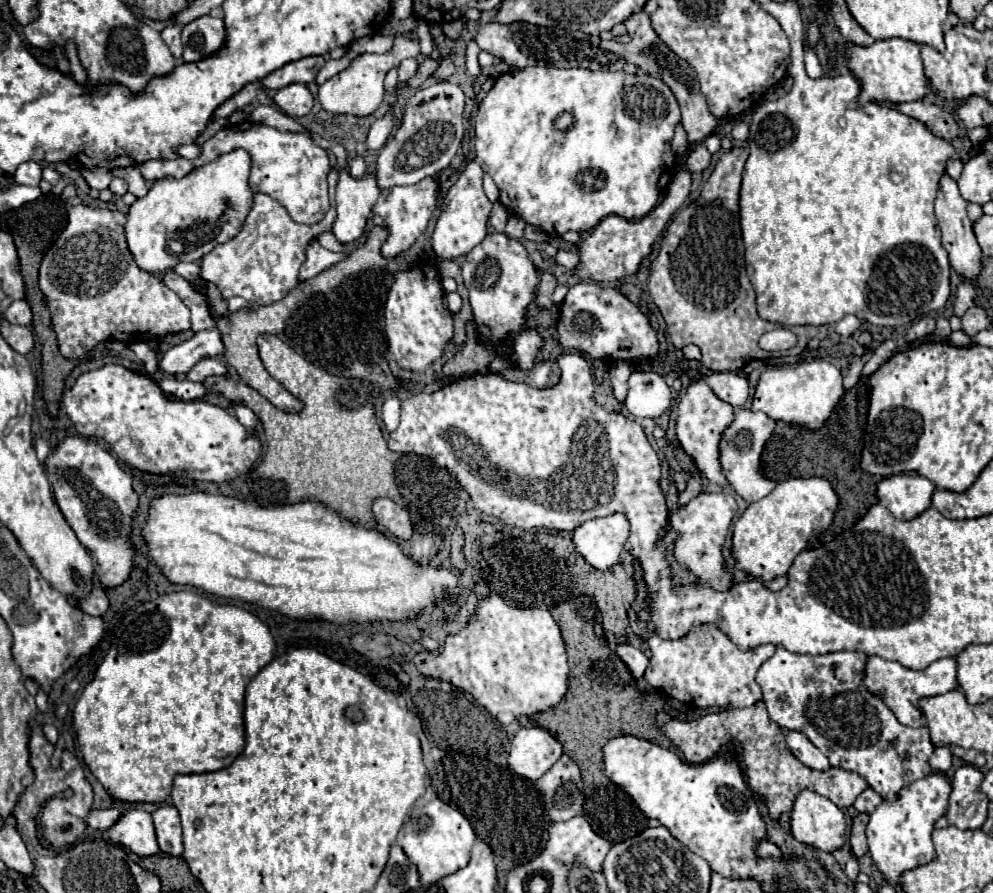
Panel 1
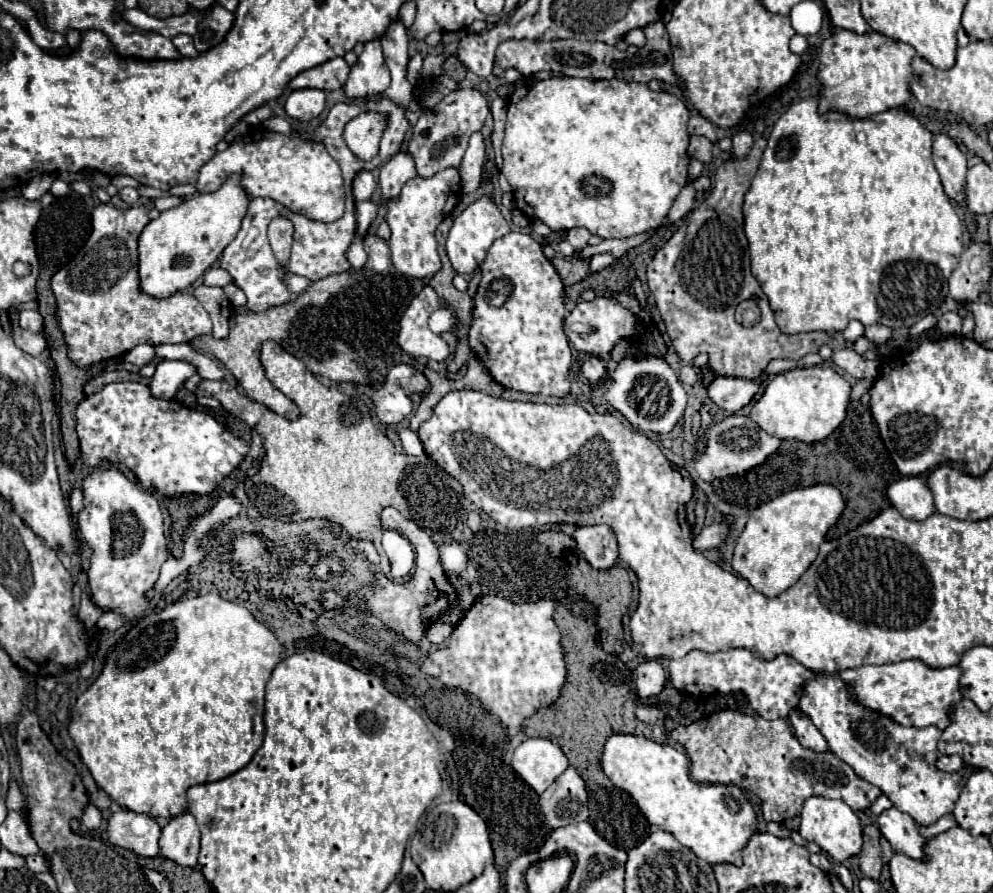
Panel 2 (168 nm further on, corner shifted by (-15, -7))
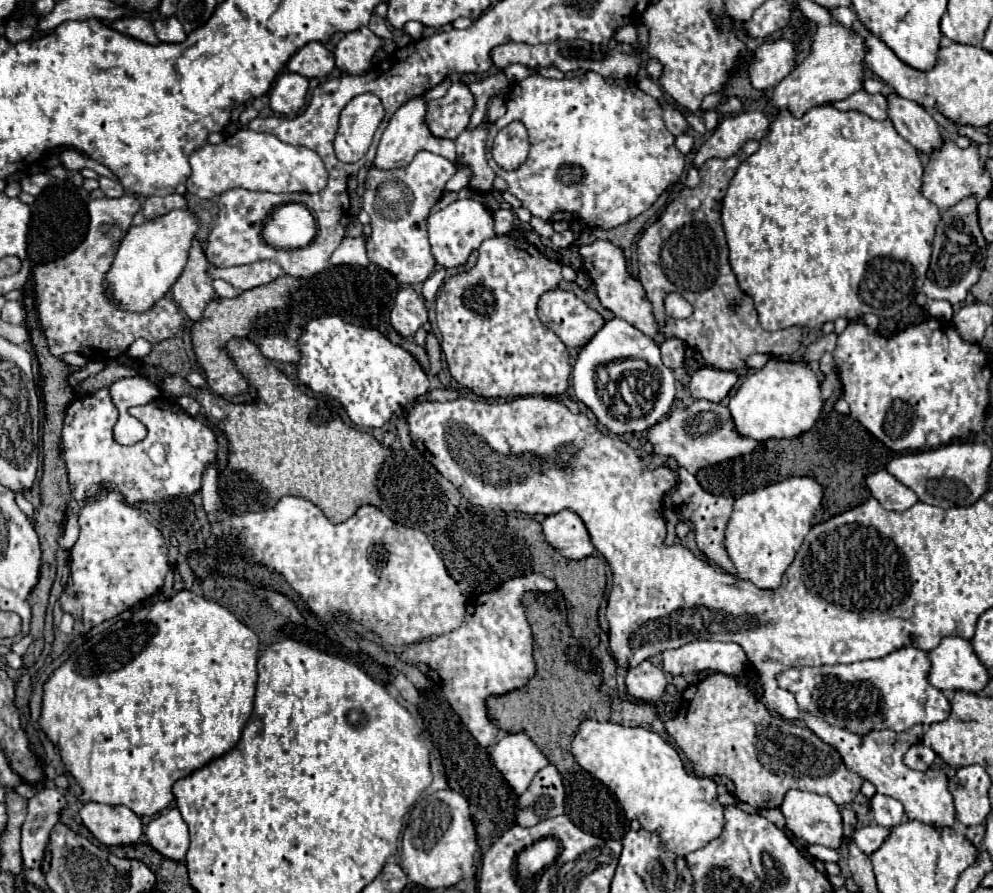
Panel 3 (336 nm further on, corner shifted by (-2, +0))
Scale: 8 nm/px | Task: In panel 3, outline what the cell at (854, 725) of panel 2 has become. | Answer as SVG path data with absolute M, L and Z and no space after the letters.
M802 712L802 720L822 742L830 744L840 752L844 764L852 772L872 782L880 794L900 800L908 820L920 820L924 824L936 824L936 826L954 824L954 804L952 804L952 794L948 792L946 770L942 766L930 766L924 772L918 772L904 764L904 754L908 752L908 748L922 742L924 736L922 724L916 724L904 732L870 730L868 734L854 734L846 728L836 728L828 724L826 720L818 718L812 712Z

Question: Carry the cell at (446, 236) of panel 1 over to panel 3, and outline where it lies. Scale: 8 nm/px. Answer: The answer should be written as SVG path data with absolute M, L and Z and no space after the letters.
M456 200L448 208L442 208L428 218L428 238L432 254L436 258L436 264L442 268L464 266L468 256L482 244L482 240L492 236L496 236L492 212L476 200Z

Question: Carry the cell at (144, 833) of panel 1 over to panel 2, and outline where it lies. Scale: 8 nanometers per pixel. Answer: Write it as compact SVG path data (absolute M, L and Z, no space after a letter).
M127 809L111 813L107 817L107 835L113 845L135 851L141 857L159 855L161 827L149 815Z

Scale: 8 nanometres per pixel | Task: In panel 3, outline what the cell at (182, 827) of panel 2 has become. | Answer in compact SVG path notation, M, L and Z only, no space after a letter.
M168 808L146 826L146 842L170 860L184 860L188 852L188 828L178 808Z

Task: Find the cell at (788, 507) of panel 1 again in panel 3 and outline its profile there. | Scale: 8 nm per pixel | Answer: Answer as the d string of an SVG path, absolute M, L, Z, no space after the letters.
M790 478L778 484L772 484L768 488L760 488L756 492L744 494L734 502L734 512L728 520L726 526L726 552L732 560L732 564L738 570L738 576L742 580L750 580L754 586L770 590L770 588L778 588L782 574L786 572L786 568L792 564L798 548L802 546L806 534L812 528L812 518L814 512L820 508L822 504L822 486L814 480L814 478Z

